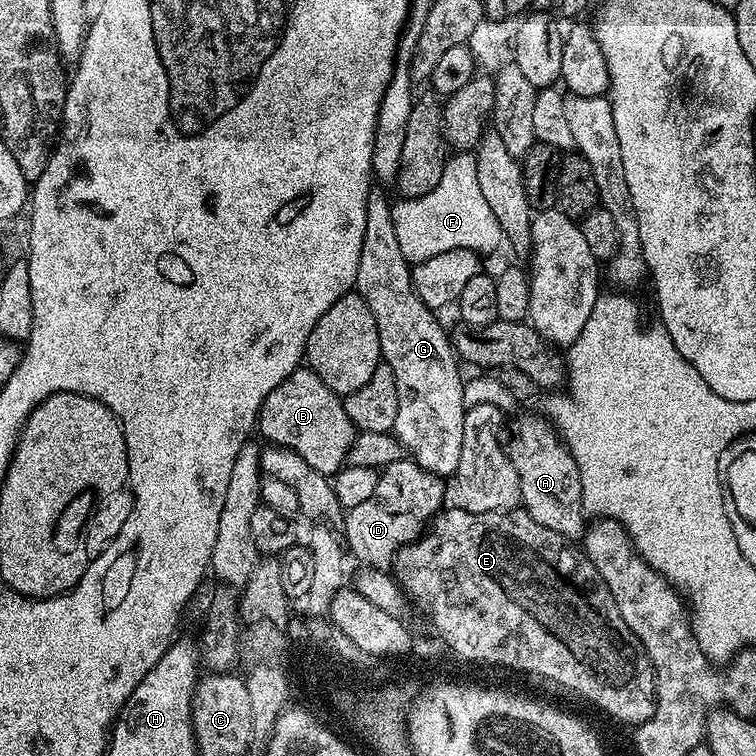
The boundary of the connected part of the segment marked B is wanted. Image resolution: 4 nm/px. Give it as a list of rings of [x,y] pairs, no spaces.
[[[307,366],[296,368],[287,376],[262,402],[258,432],[265,436],[269,445],[283,445],[292,452],[298,453],[313,467],[327,478],[335,477],[341,468],[345,467],[348,459],[348,451],[352,449],[352,443],[356,441],[358,429],[352,425],[350,418],[344,409],[344,401],[334,390],[328,388],[318,374],[314,374]]]

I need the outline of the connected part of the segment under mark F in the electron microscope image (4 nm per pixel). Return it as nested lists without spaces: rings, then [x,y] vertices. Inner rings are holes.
[[[462,154],[454,157],[456,159],[449,159],[444,165],[444,173],[438,182],[438,186],[434,186],[434,190],[430,190],[430,194],[425,196],[417,196],[415,198],[404,198],[392,204],[392,217],[394,218],[394,230],[398,234],[398,246],[402,246],[402,254],[412,264],[420,264],[423,260],[430,260],[438,254],[446,254],[447,252],[465,248],[470,252],[477,254],[485,254],[484,252],[492,252],[504,240],[504,232],[498,226],[498,218],[494,218],[494,210],[490,210],[490,206],[486,203],[486,197],[482,195],[482,190],[478,187],[478,170],[476,169],[476,157],[472,154]]]

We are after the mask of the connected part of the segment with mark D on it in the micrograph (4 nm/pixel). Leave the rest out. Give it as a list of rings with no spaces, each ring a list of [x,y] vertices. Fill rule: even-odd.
[[[411,458],[396,460],[387,465],[380,472],[378,486],[374,486],[374,494],[370,494],[370,498],[362,502],[362,506],[347,509],[343,517],[342,535],[347,551],[351,555],[353,552],[364,566],[391,565],[396,553],[405,544],[420,539],[426,522],[431,521],[434,514],[445,507],[444,484],[445,481],[441,477],[420,468]]]

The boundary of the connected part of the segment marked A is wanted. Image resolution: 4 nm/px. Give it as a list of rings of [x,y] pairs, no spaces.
[[[520,416],[512,424],[512,433],[506,436],[506,451],[520,483],[520,504],[525,512],[534,518],[534,522],[542,522],[542,526],[550,526],[558,534],[562,534],[569,542],[576,542],[585,535],[586,513],[582,503],[582,486],[580,471],[574,462],[572,453],[568,451],[560,439],[555,427],[547,419],[539,420],[536,416]]]

